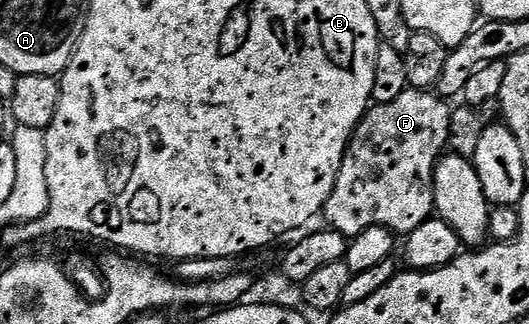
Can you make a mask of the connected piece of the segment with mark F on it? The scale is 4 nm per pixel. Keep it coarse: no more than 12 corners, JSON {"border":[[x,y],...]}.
{"border":[[412,88],[366,110],[324,225],[408,236],[434,217],[450,103]]}

